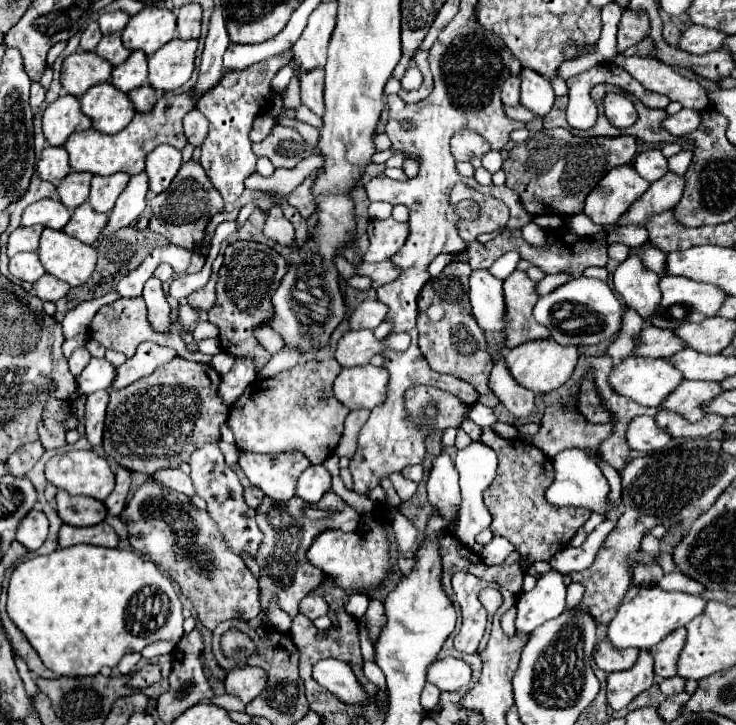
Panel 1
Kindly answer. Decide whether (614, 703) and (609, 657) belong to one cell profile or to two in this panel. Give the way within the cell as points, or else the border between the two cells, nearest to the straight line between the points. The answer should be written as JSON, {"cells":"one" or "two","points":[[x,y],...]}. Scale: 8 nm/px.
{"cells":"two","points":[[607,675],[612,672],[632,668],[638,661],[639,651]]}

